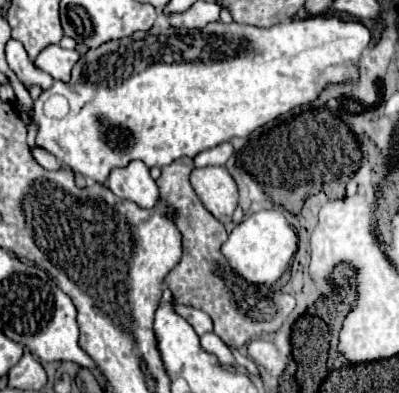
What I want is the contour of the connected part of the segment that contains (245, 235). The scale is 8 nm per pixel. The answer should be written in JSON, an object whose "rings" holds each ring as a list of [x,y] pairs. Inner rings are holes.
{"rings":[[[264,209],[248,215],[240,225],[234,227],[228,241],[222,245],[222,255],[228,259],[232,269],[250,283],[272,285],[290,267],[292,257],[298,249],[298,237],[292,225],[286,221],[280,209]]]}

